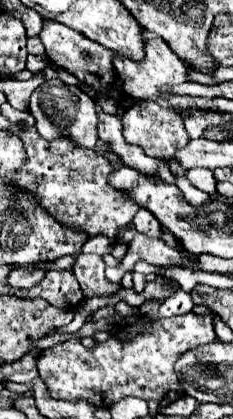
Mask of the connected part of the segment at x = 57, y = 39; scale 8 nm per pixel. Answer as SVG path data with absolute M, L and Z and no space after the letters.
M44 20L38 38L42 40L42 44L46 48L46 56L50 62L58 64L60 70L74 74L80 82L86 82L88 86L96 88L102 94L102 98L98 100L100 110L104 110L108 114L124 114L124 110L118 108L114 102L114 98L122 98L124 94L112 90L112 84L116 80L116 72L112 66L112 52L108 52L108 48L88 40L86 36L80 36L80 32L72 32L72 28L64 26L64 24L56 24L54 20Z

